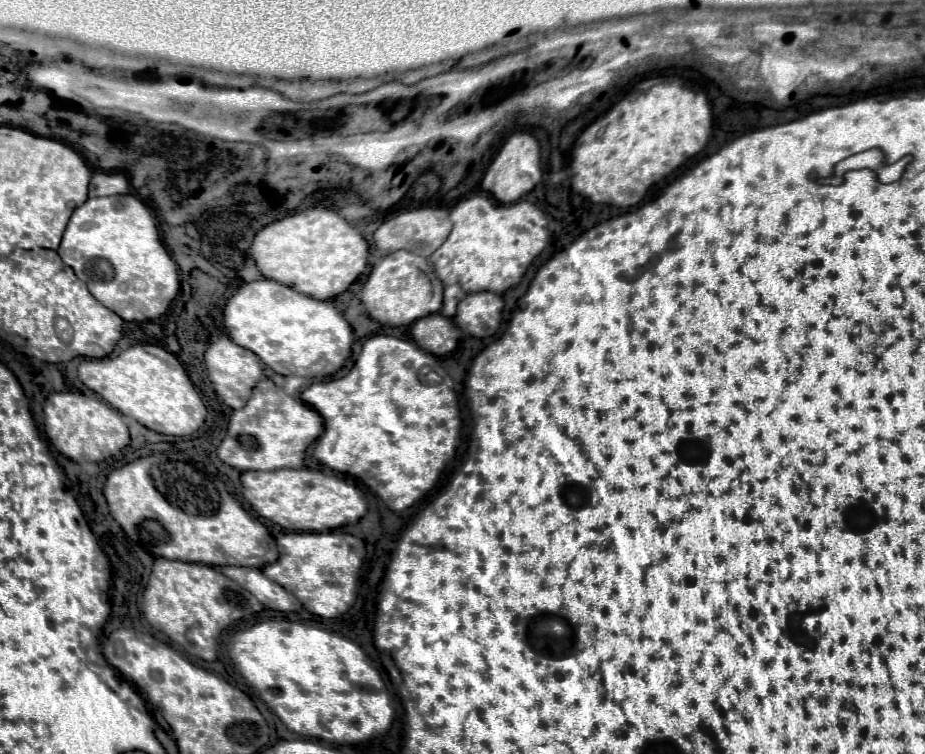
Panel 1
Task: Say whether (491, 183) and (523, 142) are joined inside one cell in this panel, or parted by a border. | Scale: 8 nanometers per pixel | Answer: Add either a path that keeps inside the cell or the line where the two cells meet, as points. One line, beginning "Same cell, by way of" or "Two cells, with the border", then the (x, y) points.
Same cell, by way of (505, 156)

